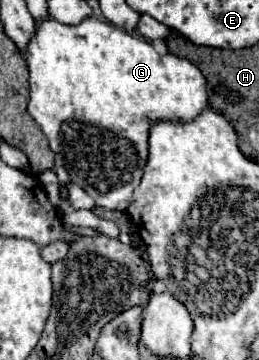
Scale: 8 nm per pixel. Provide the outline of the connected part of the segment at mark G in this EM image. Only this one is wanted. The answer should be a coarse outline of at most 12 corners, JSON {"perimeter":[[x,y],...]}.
{"perimeter":[[85,17],[35,23],[27,111],[127,211],[149,125],[207,107],[191,61]]}

